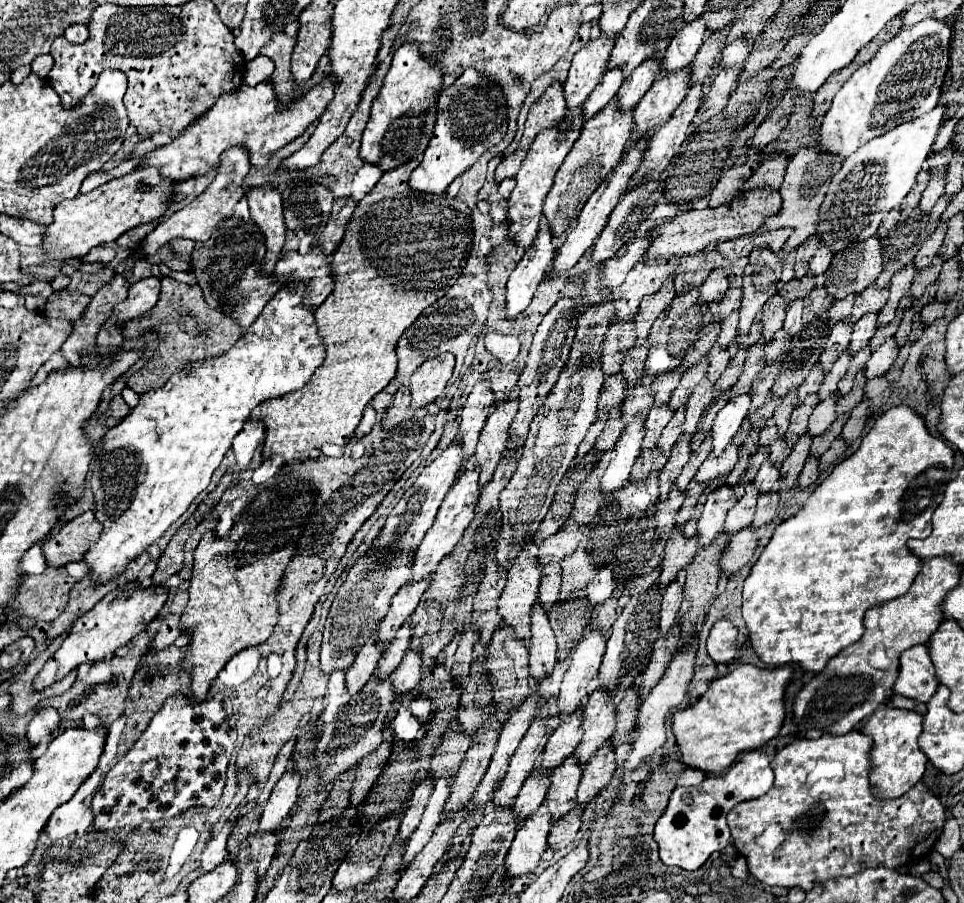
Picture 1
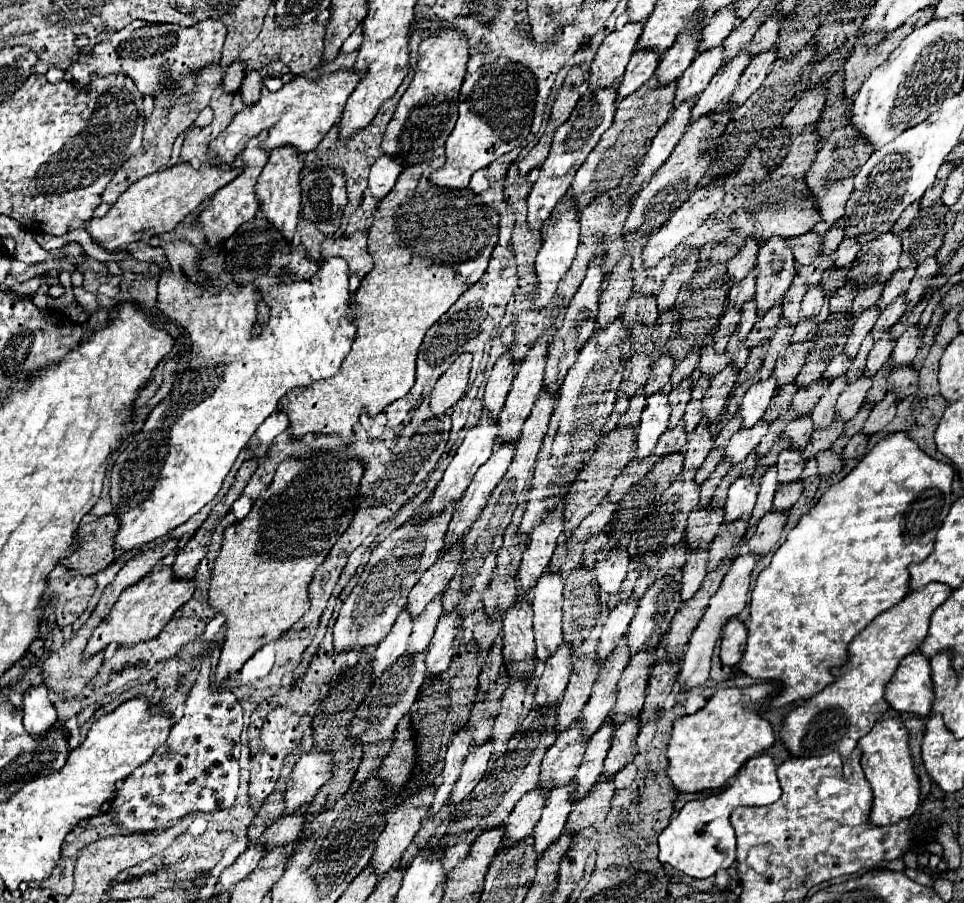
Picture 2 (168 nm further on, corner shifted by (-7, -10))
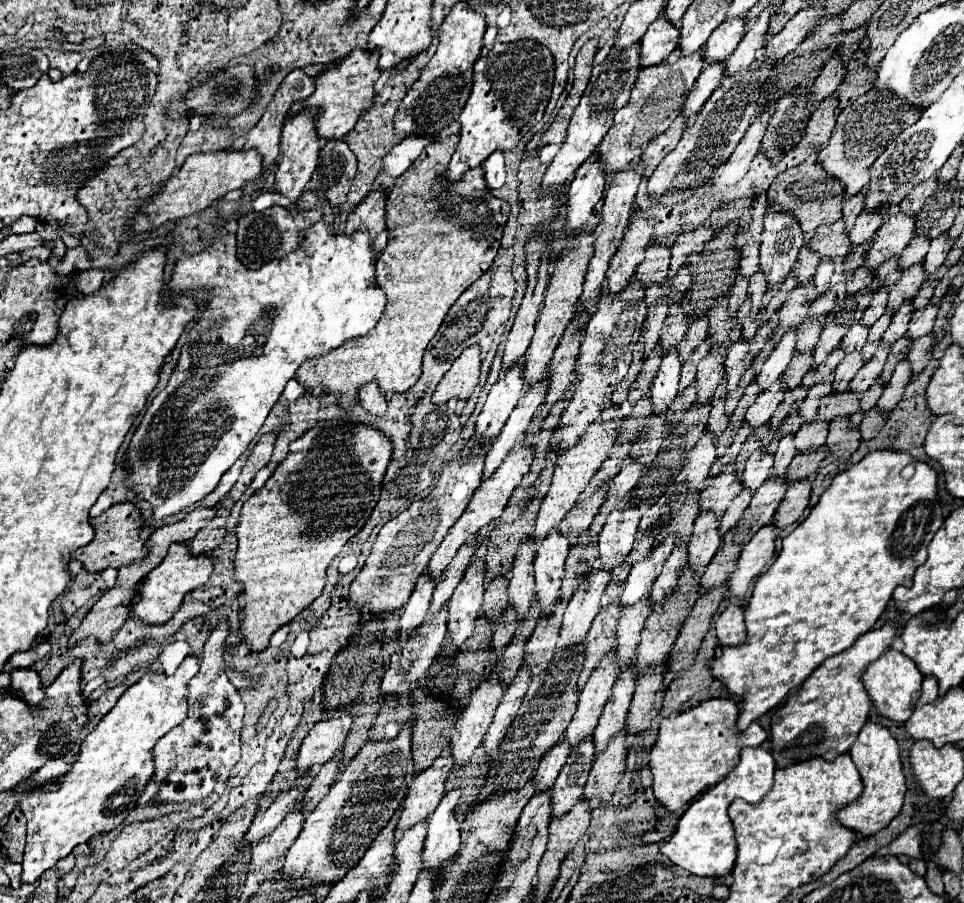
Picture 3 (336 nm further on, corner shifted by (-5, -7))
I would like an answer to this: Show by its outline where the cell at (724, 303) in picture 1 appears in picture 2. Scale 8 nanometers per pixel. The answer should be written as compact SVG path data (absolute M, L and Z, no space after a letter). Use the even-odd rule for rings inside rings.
M750 273L740 285L736 285L734 289L732 289L732 295L730 295L730 303L734 305L734 307L742 307L744 303L748 303L752 297L754 297L754 283L756 283L756 279L754 279L754 275Z

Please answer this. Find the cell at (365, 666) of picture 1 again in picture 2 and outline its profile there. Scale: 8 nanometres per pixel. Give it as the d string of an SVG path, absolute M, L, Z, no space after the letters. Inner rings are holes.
M404 611L398 615L392 631L384 637L384 641L376 647L374 651L374 661L372 661L372 679L378 679L392 663L398 661L398 657L404 655L408 637L412 631L412 619Z

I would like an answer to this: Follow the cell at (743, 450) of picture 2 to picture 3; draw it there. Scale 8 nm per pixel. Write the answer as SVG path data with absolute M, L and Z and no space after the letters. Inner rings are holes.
M778 378L768 390L764 390L758 398L756 398L756 402L748 408L748 412L746 412L746 422L752 426L752 428L760 428L760 426L764 426L770 418L772 418L772 414L774 414L774 410L778 408L778 404L782 402L782 392L786 390L786 386L782 384L782 378Z

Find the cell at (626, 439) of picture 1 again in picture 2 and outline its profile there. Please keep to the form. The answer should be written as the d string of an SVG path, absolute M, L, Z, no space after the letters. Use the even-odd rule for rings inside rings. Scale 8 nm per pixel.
M658 391L656 395L650 395L638 427L636 459L644 459L654 451L658 437L668 429L668 417L670 417L670 407L668 407L666 391Z

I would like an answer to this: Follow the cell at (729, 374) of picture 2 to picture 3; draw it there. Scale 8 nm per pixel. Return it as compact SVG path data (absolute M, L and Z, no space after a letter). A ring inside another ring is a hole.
M740 340L732 344L728 358L726 358L726 380L728 380L728 392L732 392L738 386L740 376L746 372L746 368L752 364L752 356L748 350L748 342Z

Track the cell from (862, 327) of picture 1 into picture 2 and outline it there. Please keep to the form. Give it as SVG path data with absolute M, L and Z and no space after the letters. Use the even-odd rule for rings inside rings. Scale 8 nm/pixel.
M900 295L898 299L894 299L878 317L876 325L872 327L870 335L874 335L874 339L880 339L900 317L904 315L904 295Z

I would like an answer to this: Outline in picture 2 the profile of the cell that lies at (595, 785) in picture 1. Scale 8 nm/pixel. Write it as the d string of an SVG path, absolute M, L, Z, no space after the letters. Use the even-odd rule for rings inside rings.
M630 719L630 723L622 723L618 731L614 733L612 747L604 759L604 777L614 777L626 763L634 761L638 749L636 749L636 737L638 737L638 719Z

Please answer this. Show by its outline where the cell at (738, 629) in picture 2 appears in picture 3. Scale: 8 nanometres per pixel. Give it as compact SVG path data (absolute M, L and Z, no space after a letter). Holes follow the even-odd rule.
M730 602L724 608L724 612L716 618L716 634L722 646L738 646L744 642L746 626L740 604Z

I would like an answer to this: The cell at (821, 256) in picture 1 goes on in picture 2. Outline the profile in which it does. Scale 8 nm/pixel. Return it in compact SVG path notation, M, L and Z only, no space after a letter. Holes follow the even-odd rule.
M844 239L836 249L838 259L834 261L834 267L836 269L850 267L850 263L856 259L856 253L858 253L858 243L854 243L854 239Z

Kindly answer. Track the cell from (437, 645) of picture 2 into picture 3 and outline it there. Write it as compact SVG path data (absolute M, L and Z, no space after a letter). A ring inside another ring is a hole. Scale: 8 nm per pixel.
M476 558L460 586L448 600L448 636L452 640L466 640L472 636L476 618L482 606L482 596L486 590L486 560Z

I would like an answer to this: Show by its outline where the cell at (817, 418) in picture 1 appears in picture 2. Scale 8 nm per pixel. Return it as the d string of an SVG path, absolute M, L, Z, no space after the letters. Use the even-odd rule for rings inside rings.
M860 377L856 383L848 385L836 401L836 419L842 423L850 421L858 413L860 405L864 403L868 389L870 389L870 379L866 377Z

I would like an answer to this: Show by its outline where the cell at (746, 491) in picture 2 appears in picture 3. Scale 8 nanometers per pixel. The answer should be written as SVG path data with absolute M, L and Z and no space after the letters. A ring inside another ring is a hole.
M754 450L752 456L746 460L746 468L742 472L744 488L750 488L752 492L770 476L770 468L774 464L774 456L766 450Z

